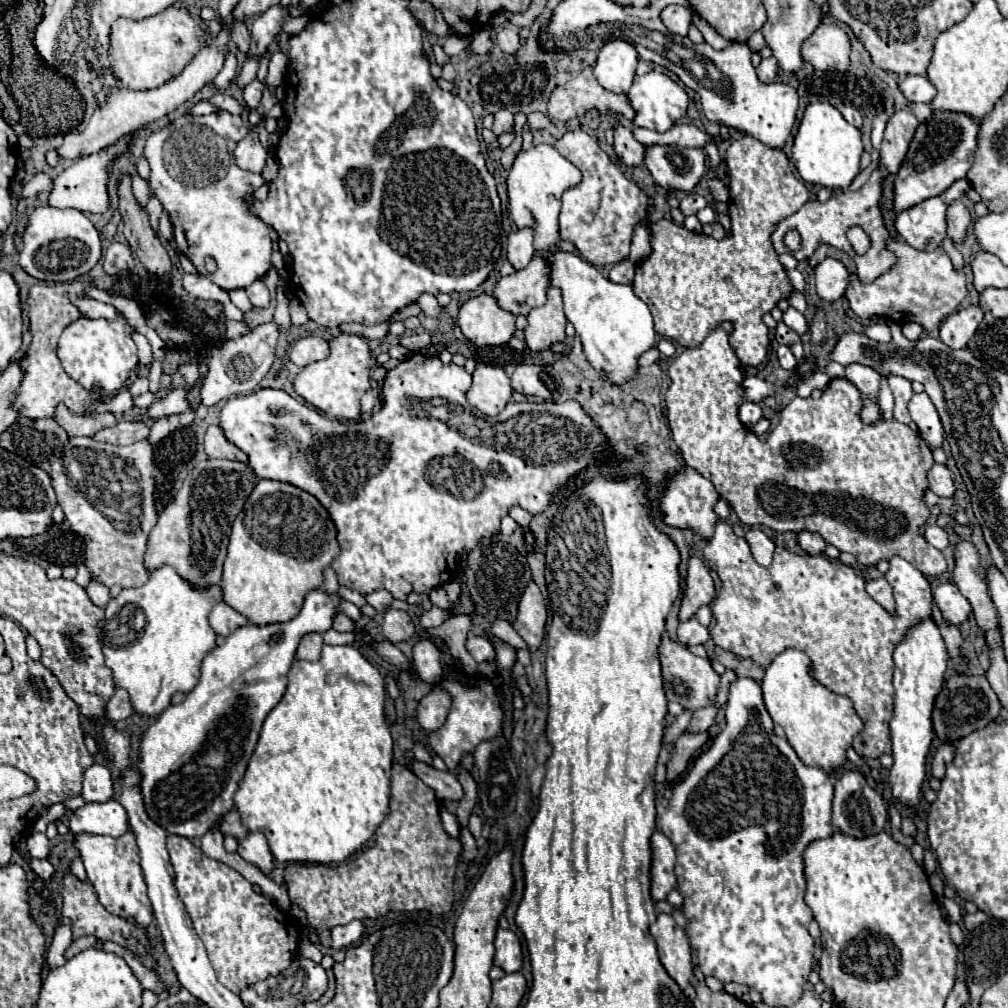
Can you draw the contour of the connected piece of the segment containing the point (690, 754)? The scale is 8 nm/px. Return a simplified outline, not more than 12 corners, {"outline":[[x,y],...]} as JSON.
{"outline":[[706,732],[682,734],[668,764],[670,782],[686,772],[707,742]]}

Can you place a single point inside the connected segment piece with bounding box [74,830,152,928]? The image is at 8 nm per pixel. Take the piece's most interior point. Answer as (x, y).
(112, 864)

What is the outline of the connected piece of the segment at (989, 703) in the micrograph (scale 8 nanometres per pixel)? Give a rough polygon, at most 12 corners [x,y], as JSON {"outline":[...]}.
{"outline":[[984,674],[952,676],[932,712],[940,740],[998,716]]}

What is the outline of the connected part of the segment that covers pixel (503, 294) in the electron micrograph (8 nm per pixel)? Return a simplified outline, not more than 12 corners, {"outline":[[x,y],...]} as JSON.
{"outline":[[548,264],[500,278],[492,296],[502,310],[526,316],[544,306]]}

